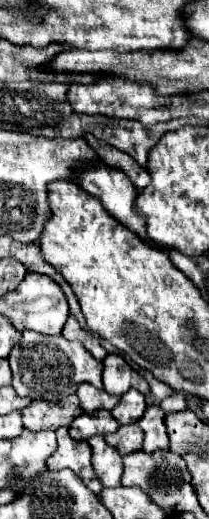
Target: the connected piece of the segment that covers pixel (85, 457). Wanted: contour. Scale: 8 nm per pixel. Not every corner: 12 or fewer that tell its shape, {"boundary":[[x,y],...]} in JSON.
{"boundary":[[57,430],[49,470],[71,468],[95,494],[101,482],[91,466],[91,446]]}

